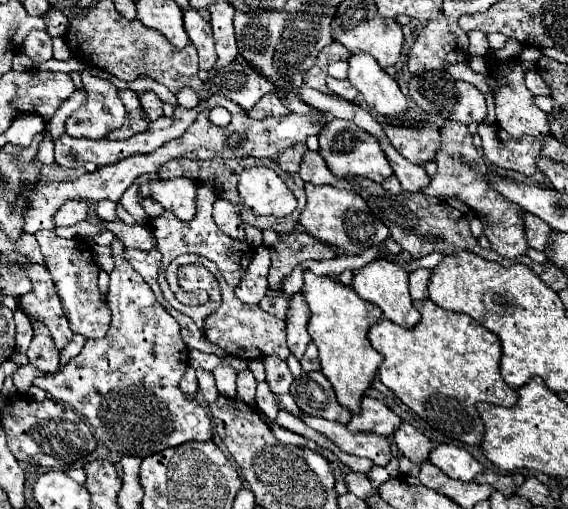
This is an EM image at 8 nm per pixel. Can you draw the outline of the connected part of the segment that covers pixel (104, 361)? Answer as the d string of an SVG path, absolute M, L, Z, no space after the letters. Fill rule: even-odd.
M114 237L110 249L114 257L114 271L110 273L110 287L106 295L108 307L112 311L110 329L102 339L88 339L80 355L70 359L70 363L66 363L56 375L38 377L42 381L40 389L44 389L52 401L70 407L80 417L84 417L86 423L96 431L96 439L120 455L136 455L144 459L152 455L152 451L156 453L188 441L210 439L212 425L208 413L196 401L186 401L184 393L178 389L190 359L188 347L180 337L178 321L156 301L150 285L124 257L126 247L118 237Z

